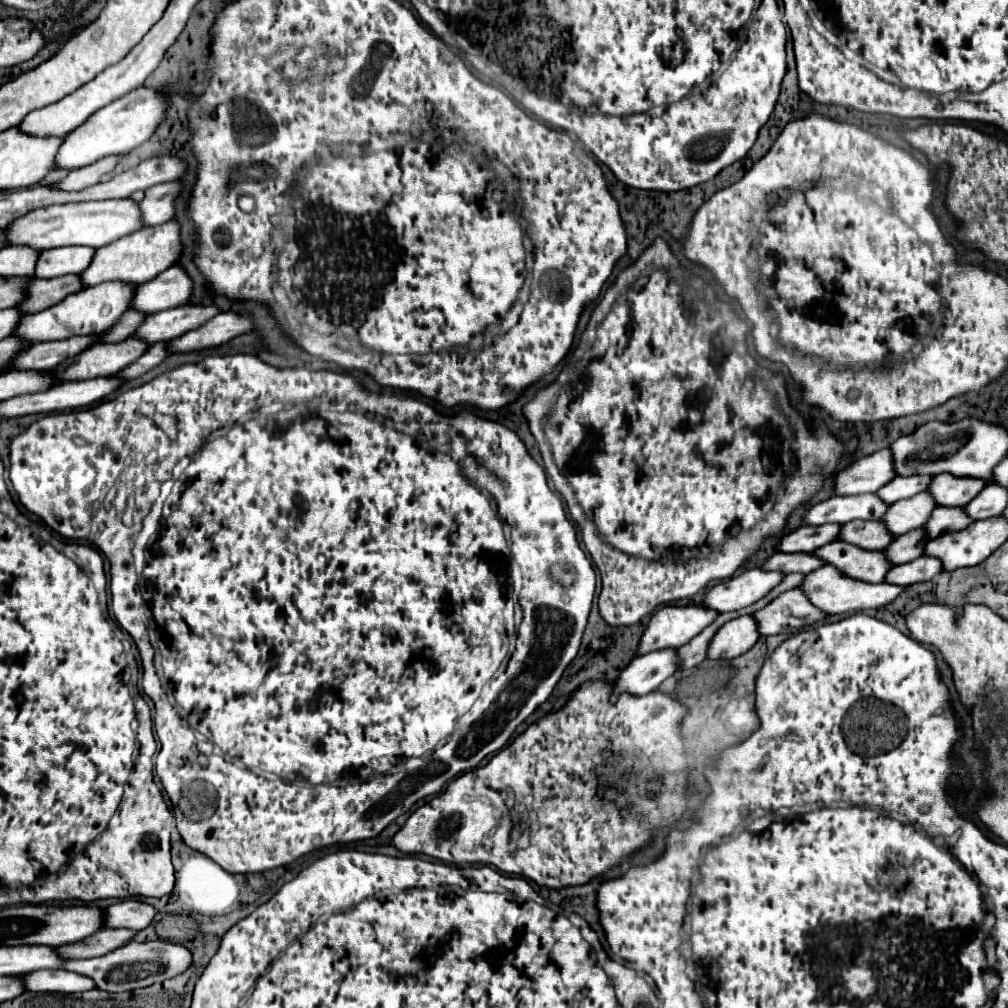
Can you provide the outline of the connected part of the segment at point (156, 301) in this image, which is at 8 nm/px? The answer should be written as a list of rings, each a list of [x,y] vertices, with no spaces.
[[[172,265],[158,277],[136,287],[132,309],[142,313],[158,313],[184,305],[192,295],[194,283],[182,265]]]

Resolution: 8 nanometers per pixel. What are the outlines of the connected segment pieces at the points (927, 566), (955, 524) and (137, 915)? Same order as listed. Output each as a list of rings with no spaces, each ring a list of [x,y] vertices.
[[[918,557],[910,563],[898,565],[894,567],[886,581],[894,583],[894,585],[914,585],[914,583],[922,583],[922,581],[930,581],[932,577],[936,577],[938,573],[942,573],[942,563],[934,557]]]
[[[936,507],[930,521],[924,525],[928,537],[938,537],[942,533],[948,531],[958,531],[958,529],[966,529],[966,525],[972,525],[974,521],[970,521],[968,513],[964,511],[964,507]]]
[[[136,899],[120,901],[106,909],[104,927],[128,927],[128,929],[142,931],[154,921],[156,913],[158,911],[148,903],[142,903]]]

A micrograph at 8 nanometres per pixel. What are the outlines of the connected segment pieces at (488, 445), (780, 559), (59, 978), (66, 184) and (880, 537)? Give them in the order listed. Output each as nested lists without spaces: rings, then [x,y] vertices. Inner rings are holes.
[[[212,354],[212,355],[208,355],[208,356],[207,356],[207,357],[205,357],[205,358],[204,358],[204,359],[203,359],[203,360],[202,360],[202,361],[200,361],[200,362],[198,362],[198,363],[190,363],[190,365],[180,365],[180,367],[176,367],[176,369],[172,369],[172,371],[168,371],[168,373],[164,373],[164,375],[160,375],[160,377],[156,377],[156,379],[152,379],[152,381],[150,381],[150,383],[144,383],[144,385],[140,385],[140,387],[136,387],[136,389],[130,389],[130,391],[126,391],[126,393],[122,393],[122,395],[118,395],[118,397],[116,397],[116,399],[112,399],[112,401],[104,401],[104,403],[100,403],[100,405],[94,405],[94,407],[90,407],[90,409],[80,409],[80,411],[68,411],[68,413],[56,413],[56,415],[48,415],[48,417],[44,417],[44,419],[38,419],[38,421],[36,421],[36,423],[32,423],[32,425],[30,425],[30,427],[28,427],[28,429],[26,429],[26,431],[24,431],[24,433],[20,433],[20,435],[18,435],[18,437],[16,437],[16,439],[14,439],[14,441],[12,441],[12,445],[10,445],[10,473],[12,473],[12,485],[14,485],[14,489],[16,489],[16,493],[18,493],[18,497],[20,497],[20,503],[22,503],[22,505],[24,505],[24,507],[26,507],[26,509],[28,509],[28,511],[32,511],[32,513],[36,513],[36,515],[38,515],[38,517],[42,517],[42,519],[44,519],[44,521],[46,521],[46,525],[50,525],[50,527],[52,527],[52,529],[54,529],[54,531],[56,531],[56,533],[60,533],[60,535],[62,535],[62,537],[68,537],[68,539],[90,539],[90,543],[92,543],[92,545],[94,545],[94,547],[96,547],[96,549],[98,549],[98,551],[102,551],[102,553],[104,553],[104,555],[106,555],[106,559],[108,559],[108,561],[110,561],[110,573],[112,573],[112,579],[110,579],[110,593],[112,593],[112,611],[114,611],[114,617],[116,617],[116,621],[118,621],[118,623],[120,623],[120,625],[122,625],[122,627],[124,627],[124,629],[126,629],[126,631],[128,631],[128,633],[130,633],[130,636],[131,636],[131,637],[132,637],[132,639],[133,639],[133,641],[134,641],[134,643],[135,643],[135,645],[136,645],[136,647],[137,647],[137,649],[138,649],[138,651],[140,651],[140,657],[141,657],[141,661],[142,661],[142,669],[144,669],[144,681],[142,681],[142,683],[143,683],[143,690],[144,690],[144,693],[145,693],[145,694],[146,694],[146,695],[148,695],[148,693],[154,693],[154,697],[152,697],[152,695],[148,695],[148,697],[150,697],[150,699],[151,699],[151,700],[152,700],[152,701],[154,701],[154,705],[156,705],[156,715],[154,715],[154,731],[156,731],[156,735],[158,735],[158,739],[160,739],[160,751],[158,751],[158,755],[156,755],[156,779],[158,779],[158,781],[160,781],[160,783],[162,783],[162,787],[164,787],[164,791],[166,791],[166,795],[168,795],[168,797],[170,797],[170,801],[172,801],[172,807],[174,807],[174,819],[176,819],[176,827],[178,827],[178,833],[180,833],[180,835],[182,835],[182,839],[184,839],[184,843],[186,843],[186,845],[188,845],[188,847],[190,847],[190,849],[194,849],[194,851],[198,851],[198,853],[204,853],[204,855],[206,855],[206,857],[210,857],[210,859],[212,859],[212,861],[216,861],[216,863],[218,863],[218,865],[220,865],[220,867],[222,867],[222,869],[226,869],[226,871],[230,871],[230,873],[262,873],[262,871],[268,871],[268,869],[274,869],[274,867],[282,867],[282,865],[288,865],[288,863],[292,863],[292,861],[296,861],[296,859],[298,859],[298,857],[302,857],[302,855],[306,855],[306,853],[310,853],[310,851],[316,851],[316,849],[320,849],[320,847],[326,847],[326,845],[334,845],[334,843],[352,843],[352,841],[364,841],[364,839],[370,839],[370,837],[376,837],[376,835],[380,835],[380,833],[382,833],[382,831],[384,831],[384,829],[386,829],[386,827],[388,827],[388,825],[390,825],[390,823],[392,823],[392,821],[396,821],[396,819],[398,819],[398,817],[400,817],[400,815],[402,815],[402,813],[406,813],[406,811],[408,811],[408,809],[410,809],[410,807],[412,807],[412,805],[414,805],[414,803],[416,803],[416,801],[420,801],[420,799],[424,799],[424,797],[428,797],[428,795],[438,795],[438,793],[440,793],[440,791],[442,791],[442,789],[444,789],[444,787],[446,787],[446,783],[448,783],[448,781],[452,781],[452,779],[454,779],[454,777],[456,777],[456,775],[460,775],[460,773],[464,773],[464,771],[468,771],[468,769],[474,769],[474,767],[478,767],[478,765],[480,765],[480,761],[482,761],[482,759],[484,759],[484,757],[486,757],[486,755],[490,755],[490,753],[494,753],[494,751],[498,751],[498,749],[502,749],[502,747],[504,747],[504,745],[506,745],[506,741],[508,741],[508,739],[510,739],[510,735],[512,735],[512,733],[514,733],[514,729],[516,729],[516,727],[518,727],[518,725],[520,725],[520,723],[522,723],[522,721],[526,721],[526,717],[528,717],[528,715],[530,715],[530,713],[532,713],[532,711],[534,711],[534,709],[536,709],[536,707],[538,707],[538,705],[540,705],[540,703],[544,703],[544,701],[546,701],[546,699],[548,699],[548,695],[550,695],[550,693],[552,693],[552,689],[554,689],[554,685],[556,685],[556,683],[558,683],[558,679],[560,679],[560,675],[562,675],[562,671],[564,671],[564,669],[566,669],[566,665],[568,665],[568,663],[570,663],[570,661],[572,661],[572,659],[574,659],[574,657],[576,657],[576,653],[578,653],[578,649],[580,649],[580,639],[582,639],[582,633],[584,633],[584,629],[586,629],[586,623],[588,623],[588,615],[590,615],[590,609],[592,609],[592,597],[594,597],[594,587],[596,587],[596,579],[594,579],[594,567],[592,567],[592,563],[590,563],[590,561],[588,561],[588,559],[586,559],[586,555],[584,555],[584,551],[582,551],[582,549],[580,549],[580,547],[578,547],[578,541],[576,541],[576,533],[574,533],[574,525],[572,525],[572,523],[570,523],[570,521],[568,521],[568,519],[566,519],[566,515],[564,515],[564,507],[562,507],[562,501],[560,501],[560,499],[558,499],[558,497],[556,497],[556,495],[554,495],[554,493],[552,493],[552,491],[550,491],[550,489],[548,489],[548,483],[546,483],[546,475],[544,475],[544,469],[542,469],[542,467],[540,467],[540,465],[538,465],[538,463],[536,463],[536,465],[534,465],[534,459],[530,459],[530,455],[528,455],[528,451],[526,451],[526,447],[524,447],[524,443],[522,443],[522,441],[520,441],[520,439],[518,439],[518,435],[516,435],[516,433],[514,433],[514,431],[512,431],[512,429],[508,429],[508,427],[506,427],[506,425],[502,425],[502,423],[496,423],[496,421],[488,421],[488,419],[482,419],[482,417],[476,417],[476,415],[474,415],[474,413],[470,413],[470,411],[460,411],[460,413],[456,413],[456,415],[442,415],[442,413],[438,413],[438,411],[436,411],[436,409],[434,409],[434,407],[430,407],[430,405],[424,405],[424,403],[422,403],[422,401],[418,401],[418,399],[414,399],[414,397],[404,397],[404,395],[396,395],[396,393],[392,393],[392,391],[388,391],[388,389],[382,389],[382,391],[368,391],[368,389],[366,389],[366,387],[362,387],[362,385],[360,385],[360,381],[356,381],[356,377],[352,377],[352,375],[350,375],[350,373],[338,373],[338,371],[310,371],[310,369],[276,369],[276,367],[272,367],[272,365],[268,365],[268,363],[264,363],[264,361],[260,361],[260,359],[258,359],[258,357],[254,357],[254,355],[222,355],[222,357],[220,357],[220,355],[217,355],[217,354]],[[314,397],[320,397],[320,399],[322,399],[322,403],[324,403],[324,409],[328,409],[328,411],[312,411],[312,413],[306,413],[306,415],[300,415],[300,413],[298,413],[298,411],[296,411],[296,409],[290,409],[290,408],[291,408],[291,407],[293,407],[293,406],[294,406],[294,405],[296,405],[296,403],[304,403],[304,401],[306,401],[306,403],[308,403],[308,401],[310,401],[310,399],[314,399]],[[370,411],[372,411],[372,413],[374,413],[374,415],[378,415],[378,419],[382,419],[382,423],[380,423],[380,421],[378,421],[378,419],[376,419],[376,417],[372,417],[372,419],[370,419],[370,417],[366,417],[366,415],[364,415],[364,413],[370,413]],[[204,431],[206,431],[206,433],[210,433],[210,431],[212,431],[212,432],[211,432],[211,433],[210,433],[210,434],[209,434],[209,435],[208,435],[208,436],[207,436],[207,438],[206,438],[206,440],[205,440],[205,442],[204,442],[204,444],[203,444],[203,446],[202,446],[202,448],[201,448],[201,449],[200,449],[200,451],[198,451],[198,453],[194,453],[194,455],[192,455],[192,457],[190,457],[190,465],[188,465],[188,467],[186,467],[186,471],[184,471],[184,475],[182,475],[182,477],[180,477],[180,479],[176,479],[176,483],[174,483],[174,487],[172,487],[172,493],[170,493],[170,497],[168,497],[168,499],[166,499],[166,501],[164,501],[164,509],[162,509],[162,517],[160,517],[160,525],[158,525],[158,533],[160,533],[160,537],[158,537],[158,547],[160,547],[160,556],[156,556],[156,557],[152,557],[152,558],[151,558],[151,559],[150,559],[150,560],[149,560],[149,561],[150,561],[150,562],[148,562],[148,564],[147,564],[147,565],[146,565],[146,566],[145,566],[145,568],[144,568],[144,570],[143,570],[143,573],[142,573],[142,575],[144,575],[144,577],[146,577],[146,583],[144,583],[144,585],[138,585],[138,591],[140,591],[140,593],[142,593],[142,595],[140,595],[140,593],[138,593],[138,591],[136,591],[136,571],[134,571],[134,557],[132,557],[132,548],[133,548],[133,546],[134,546],[134,542],[133,542],[133,541],[132,541],[132,539],[131,539],[131,536],[132,536],[132,535],[133,535],[133,534],[134,534],[134,533],[135,533],[135,532],[137,532],[137,531],[140,531],[140,530],[141,530],[141,528],[142,528],[142,521],[140,521],[140,519],[142,519],[142,517],[144,517],[144,518],[145,518],[145,516],[146,516],[146,511],[148,511],[148,509],[134,509],[134,513],[133,513],[133,523],[132,523],[132,527],[126,527],[126,525],[124,525],[124,523],[122,523],[122,515],[120,515],[120,513],[118,513],[118,511],[116,511],[116,509],[114,509],[114,505],[112,505],[112,507],[106,507],[106,503],[104,503],[104,499],[106,499],[106,493],[108,493],[108,489],[110,489],[110,481],[112,481],[112,477],[114,477],[114,475],[116,475],[116,471],[122,471],[122,461],[124,461],[124,459],[126,459],[126,457],[127,457],[127,456],[128,456],[128,455],[129,455],[129,454],[131,454],[131,449],[130,449],[130,447],[134,447],[134,445],[140,445],[140,451],[142,451],[142,453],[144,453],[144,455],[150,455],[150,453],[152,453],[152,459],[156,459],[156,457],[158,457],[158,461],[166,461],[166,433],[168,433],[168,437],[170,437],[170,439],[172,439],[172,441],[174,441],[174,439],[176,439],[176,435],[180,435],[180,433],[198,433],[198,435],[202,435],[202,437],[204,437]],[[404,431],[420,431],[420,433],[422,433],[422,435],[424,435],[424,437],[426,437],[426,439],[428,439],[428,441],[426,441],[426,439],[416,439],[416,437],[412,437],[412,435],[408,435],[408,433],[404,433]],[[448,437],[462,437],[462,439],[464,439],[464,445],[466,445],[466,451],[468,451],[468,453],[466,453],[466,451],[464,451],[464,457],[462,457],[462,459],[460,459],[460,465],[458,465],[458,463],[456,463],[456,461],[454,461],[454,459],[452,459],[452,457],[450,457],[450,455],[448,455],[448,453],[444,453],[444,451],[438,451],[438,449],[434,449],[434,447],[438,447],[438,445],[442,445],[442,443],[444,443],[444,439],[448,439]],[[472,481],[474,481],[474,483],[476,483],[476,485],[480,485],[480,487],[482,487],[482,489],[486,489],[486,491],[488,491],[488,493],[490,493],[490,495],[492,495],[492,497],[494,497],[494,501],[496,501],[496,505],[498,505],[498,513],[500,513],[500,517],[502,517],[502,519],[504,519],[504,521],[506,521],[506,523],[508,523],[508,525],[510,525],[510,541],[512,541],[512,559],[514,559],[514,561],[516,561],[516,563],[518,563],[518,565],[520,565],[520,569],[522,569],[522,575],[524,575],[524,587],[522,587],[522,593],[520,593],[520,607],[522,607],[522,612],[523,612],[523,618],[522,618],[522,623],[520,623],[520,625],[519,625],[519,626],[518,626],[518,627],[517,627],[517,628],[516,628],[516,625],[514,625],[514,601],[512,601],[512,597],[510,597],[510,593],[508,593],[508,575],[510,575],[510,573],[508,573],[508,543],[506,543],[506,539],[505,539],[505,536],[504,536],[504,529],[503,529],[503,523],[502,523],[502,521],[500,521],[500,519],[498,519],[498,515],[496,515],[496,511],[494,511],[494,509],[490,509],[490,501],[488,501],[488,497],[486,497],[486,495],[484,495],[484,493],[480,493],[480,491],[478,491],[478,489],[476,489],[476,485],[474,485],[474,483],[472,483]],[[558,563],[562,563],[562,565],[568,565],[568,567],[570,567],[570,569],[572,569],[572,571],[574,571],[574,581],[572,581],[572,583],[570,583],[570,585],[564,585],[564,583],[562,583],[562,581],[556,581],[556,579],[554,579],[554,577],[552,577],[552,567],[554,567],[554,565],[558,565]],[[515,632],[517,632],[517,634],[516,634],[516,641],[515,641],[515,643],[516,643],[516,645],[515,645],[515,649],[514,649],[514,651],[513,651],[513,652],[512,652],[512,653],[511,653],[511,654],[510,654],[510,656],[507,656],[507,657],[506,657],[506,658],[505,658],[505,659],[504,659],[504,653],[506,653],[506,649],[508,649],[508,639],[510,639],[510,636],[512,636],[512,635],[514,635],[514,633],[515,633]],[[157,645],[158,645],[158,649],[160,649],[160,655],[162,655],[162,669],[163,669],[163,674],[161,674],[161,675],[159,675],[159,674],[157,674],[157,672],[156,672],[156,667],[154,667],[154,652],[155,652],[155,649],[156,649],[156,646],[157,646]]]
[[[774,553],[762,569],[774,569],[784,573],[812,573],[814,569],[820,569],[824,561],[812,553]]]
[[[40,969],[36,973],[26,973],[24,983],[28,991],[50,991],[50,993],[78,993],[94,989],[94,981],[90,977],[82,977],[80,973],[70,973],[64,969]]]
[[[126,155],[104,157],[102,161],[96,161],[94,165],[86,165],[82,169],[74,169],[74,171],[68,173],[66,179],[62,179],[60,183],[56,183],[56,187],[64,189],[64,191],[80,191],[84,187],[90,187],[90,185],[98,183],[104,173],[110,173],[114,169],[114,165],[118,165],[118,161],[122,157],[126,157]]]
[[[850,521],[842,525],[838,539],[858,545],[862,549],[884,551],[886,545],[894,541],[894,535],[886,533],[886,525],[882,525],[882,521]]]

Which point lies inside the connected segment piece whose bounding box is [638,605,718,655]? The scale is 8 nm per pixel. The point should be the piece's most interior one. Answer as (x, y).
(671, 626)

